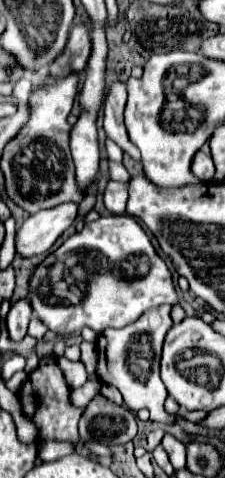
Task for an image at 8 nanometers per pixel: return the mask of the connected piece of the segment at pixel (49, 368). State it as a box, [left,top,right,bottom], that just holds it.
[20,359,88,455]

